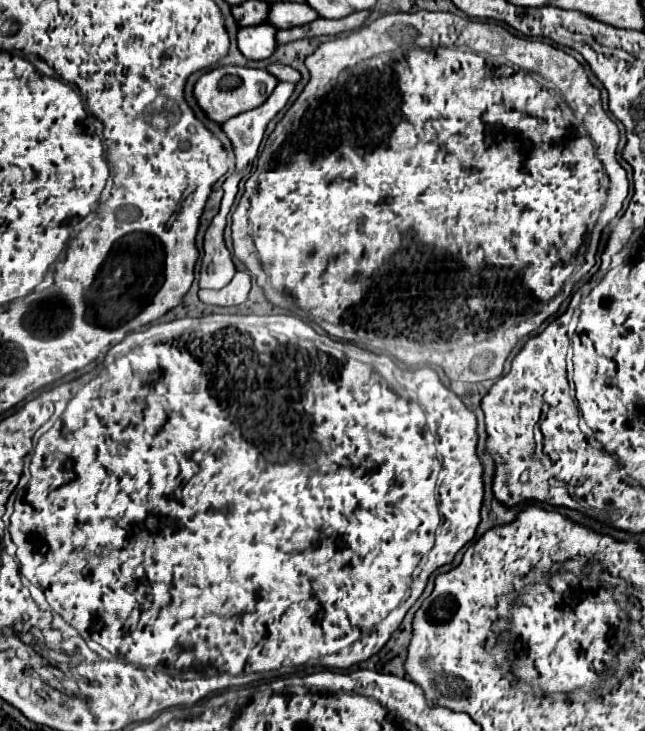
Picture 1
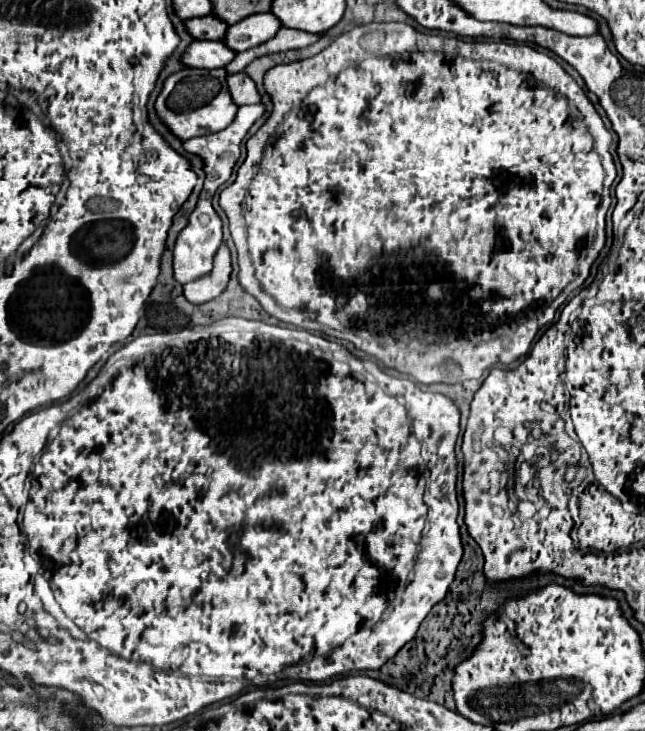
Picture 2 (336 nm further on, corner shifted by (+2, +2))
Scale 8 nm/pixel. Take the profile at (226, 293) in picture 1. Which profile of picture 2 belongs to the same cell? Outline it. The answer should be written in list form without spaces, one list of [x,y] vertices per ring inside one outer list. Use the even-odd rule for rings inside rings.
[[[221,245],[219,251],[217,251],[217,255],[215,255],[213,271],[209,275],[205,275],[203,279],[187,283],[183,287],[183,295],[187,297],[187,301],[191,301],[195,305],[207,303],[207,301],[219,297],[227,289],[229,277],[231,277],[229,249],[227,249],[227,245]]]

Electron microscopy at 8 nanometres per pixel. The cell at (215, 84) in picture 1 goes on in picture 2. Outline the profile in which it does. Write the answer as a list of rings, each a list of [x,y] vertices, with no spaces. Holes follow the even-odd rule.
[[[185,67],[173,75],[169,75],[163,83],[163,91],[157,97],[157,113],[165,121],[165,125],[183,141],[199,135],[209,135],[223,131],[229,127],[239,111],[227,87],[227,71],[225,69],[195,69]]]

